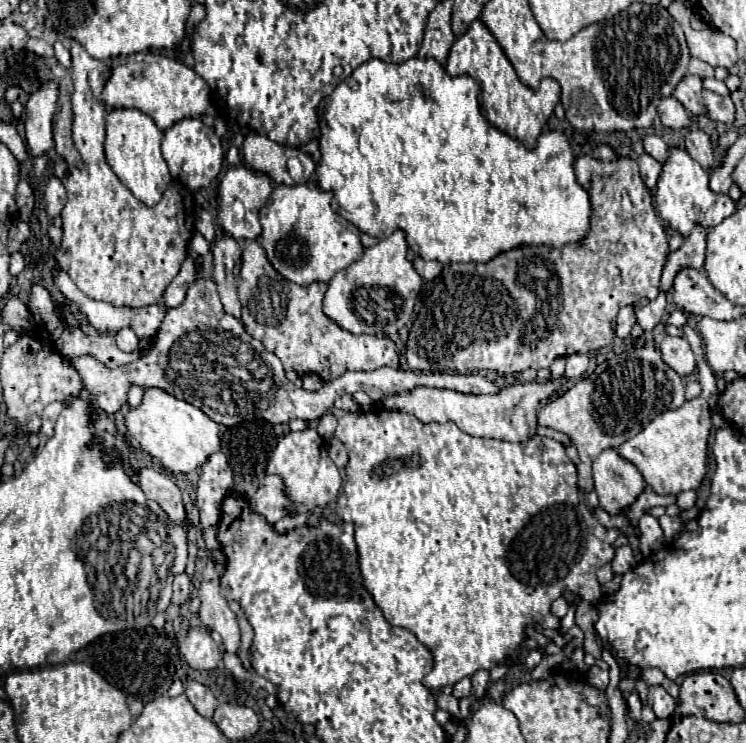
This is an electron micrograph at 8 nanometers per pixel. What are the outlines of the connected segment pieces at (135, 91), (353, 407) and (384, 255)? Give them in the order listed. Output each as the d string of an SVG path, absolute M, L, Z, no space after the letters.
M131 54L109 62L111 78L107 80L101 102L111 108L137 108L149 114L161 130L171 128L183 118L199 118L203 114L215 116L215 104L207 82L195 74L193 68L161 54Z
M343 395L335 400L334 406L337 409L342 409L348 412L356 412L359 404L352 399L351 395Z
M395 230L379 244L367 248L357 262L331 278L323 312L353 334L377 334L399 342L399 330L411 320L421 286L421 276L407 260L405 232Z

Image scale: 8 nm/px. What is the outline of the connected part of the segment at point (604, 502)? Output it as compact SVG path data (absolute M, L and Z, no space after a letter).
M607 448L597 456L593 476L601 508L609 514L621 514L645 490L645 480L637 466L621 458L615 448Z

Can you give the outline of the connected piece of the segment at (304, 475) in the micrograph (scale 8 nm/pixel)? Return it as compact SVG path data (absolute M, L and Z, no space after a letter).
M305 428L303 432L287 434L275 448L269 464L269 474L277 474L283 478L285 488L289 490L289 496L293 498L295 512L307 512L317 506L327 506L333 502L341 488L341 474L333 460L327 454L323 438L315 432L315 428Z

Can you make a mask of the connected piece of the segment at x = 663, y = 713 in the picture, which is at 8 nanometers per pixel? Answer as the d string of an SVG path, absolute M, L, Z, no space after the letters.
M649 686L649 704L657 718L671 718L675 710L675 700L663 686Z

